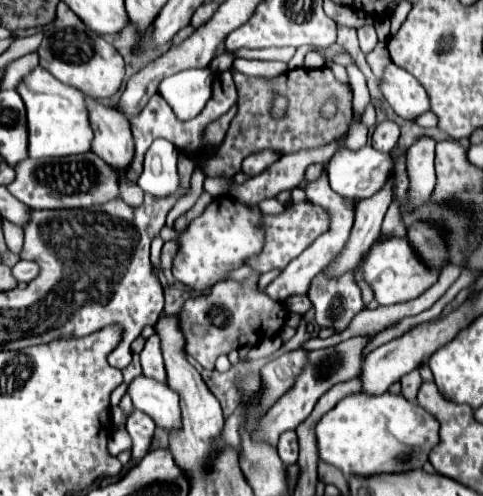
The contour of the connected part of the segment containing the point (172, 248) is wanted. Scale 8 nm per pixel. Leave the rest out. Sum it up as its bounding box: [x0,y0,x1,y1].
[161,241,179,270]

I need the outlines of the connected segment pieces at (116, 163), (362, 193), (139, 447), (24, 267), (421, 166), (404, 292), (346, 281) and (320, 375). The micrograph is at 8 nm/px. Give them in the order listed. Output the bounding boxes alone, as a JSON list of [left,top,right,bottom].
[[85,95,133,169],[327,145,393,199],[125,411,155,465],[11,261,39,283],[405,139,435,209],[359,239,437,305],[307,273,365,333],[267,335,375,445]]

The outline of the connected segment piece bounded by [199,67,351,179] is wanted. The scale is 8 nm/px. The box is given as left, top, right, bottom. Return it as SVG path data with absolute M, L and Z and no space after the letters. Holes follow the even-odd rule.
M321 67L321 69L291 69L275 79L263 79L263 77L247 77L237 71L233 71L233 79L239 91L239 111L233 117L229 131L219 145L217 153L203 161L199 167L207 177L233 177L241 169L241 161L249 157L251 153L269 149L277 151L281 155L297 153L301 149L317 149L323 145L329 145L347 129L347 121L351 119L351 93L347 85L341 85L331 69ZM275 95L283 95L289 105L287 113L283 119L277 119L271 115L273 109L273 99ZM335 95L339 99L339 111L337 117L325 121L319 117L319 109L325 103L327 97Z

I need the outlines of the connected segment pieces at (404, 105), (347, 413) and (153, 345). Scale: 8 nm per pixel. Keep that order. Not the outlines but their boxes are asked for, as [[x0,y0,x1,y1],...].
[[379,65,429,121],[315,393,439,477],[141,335,167,383]]

